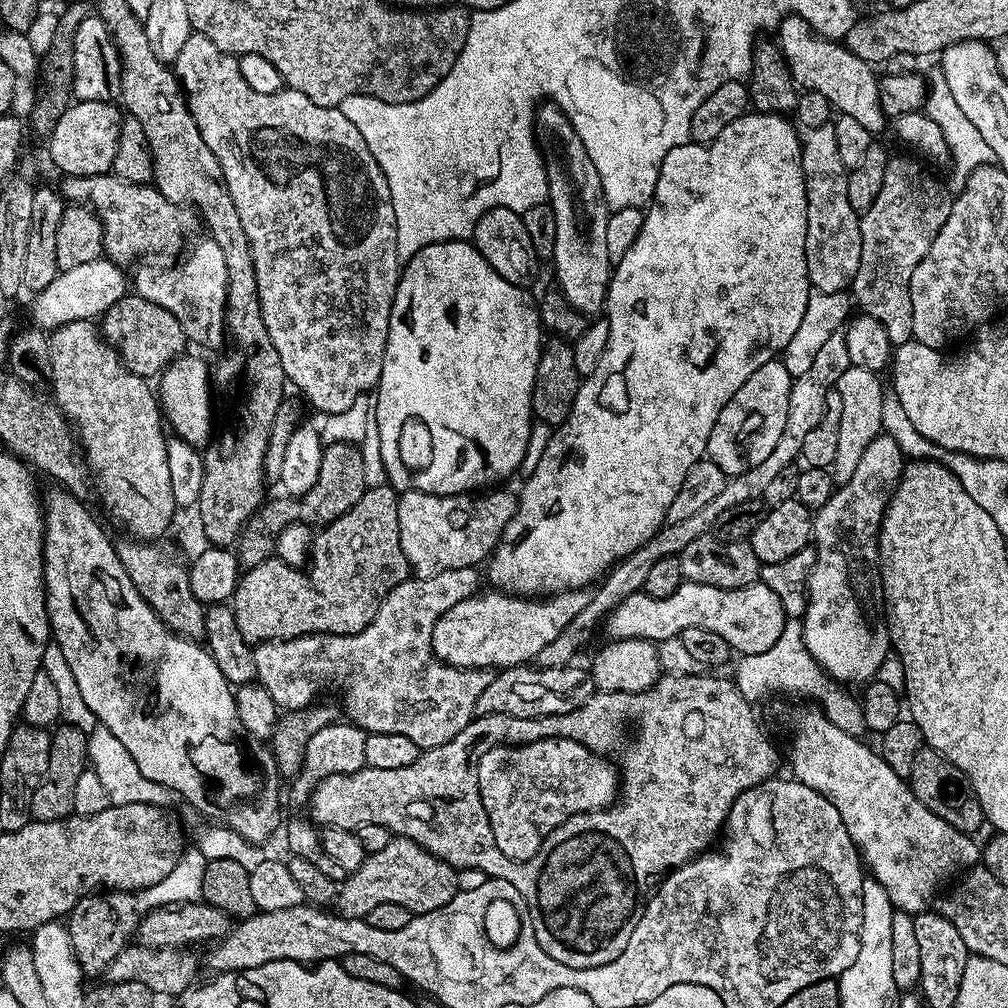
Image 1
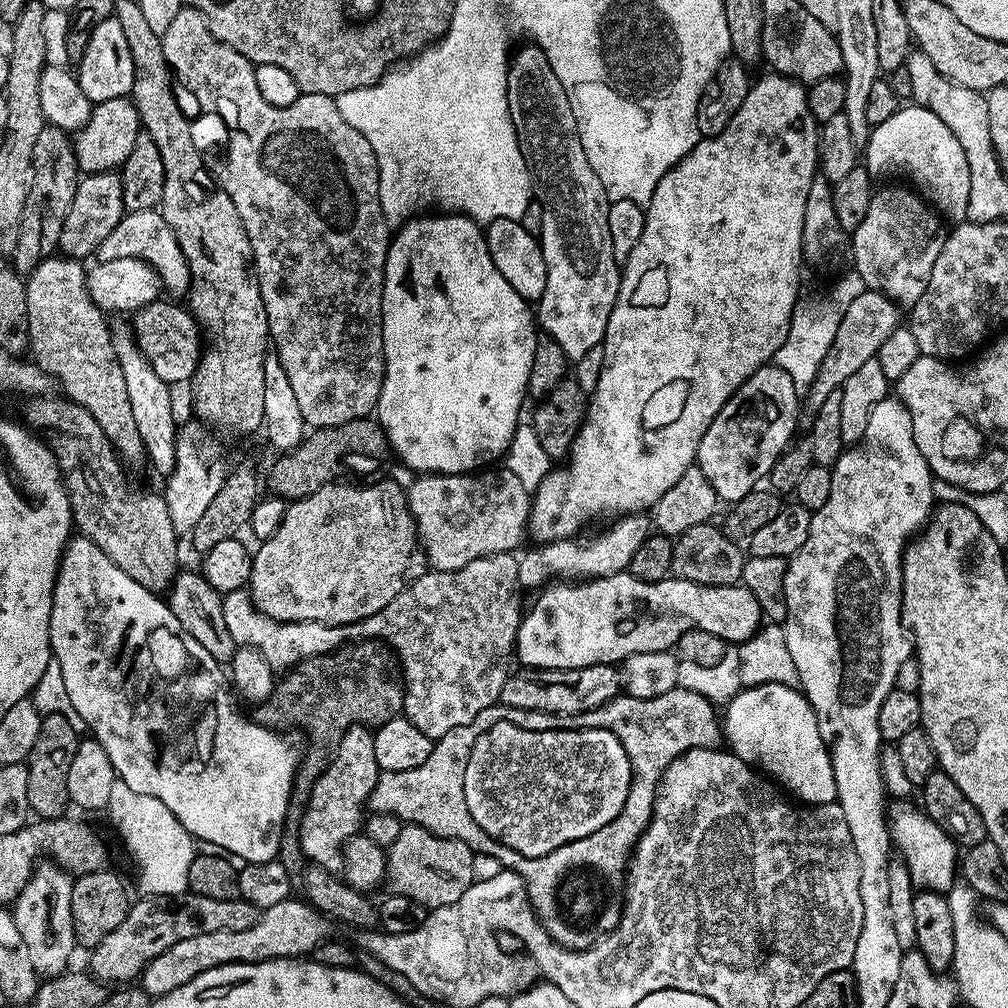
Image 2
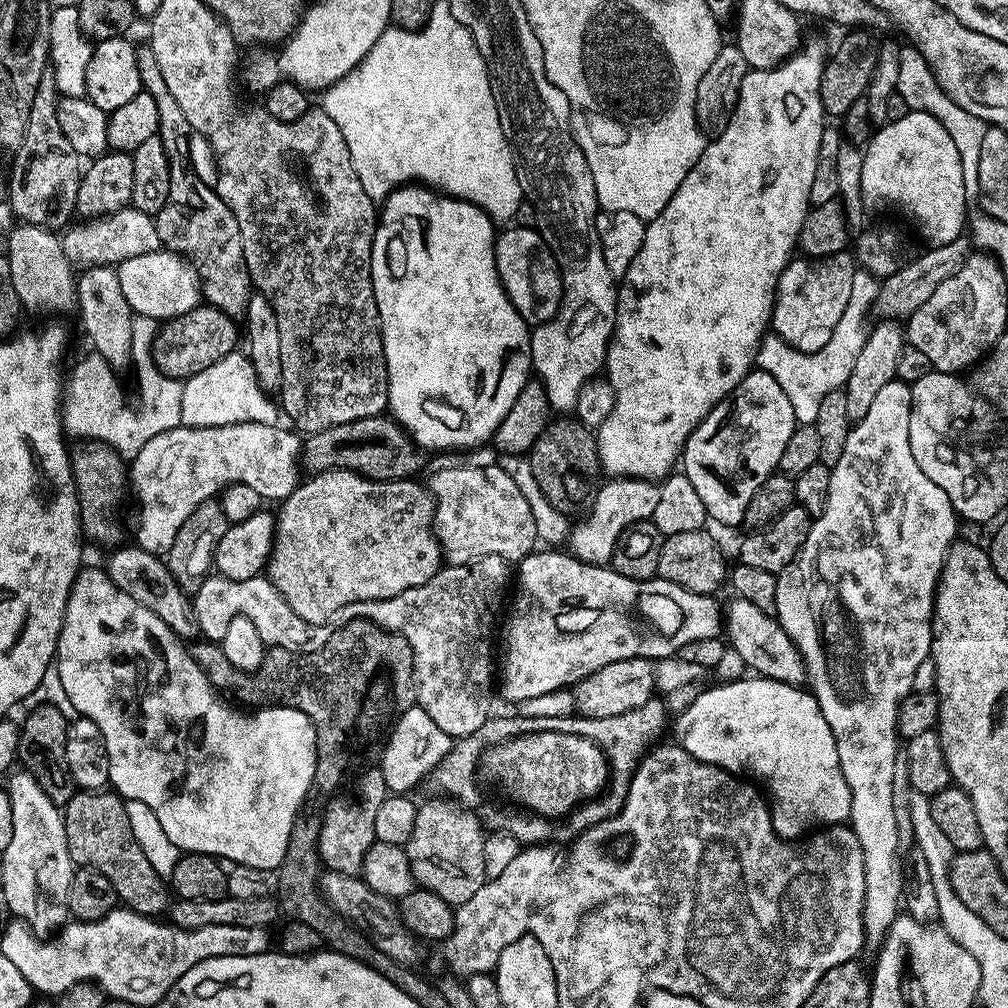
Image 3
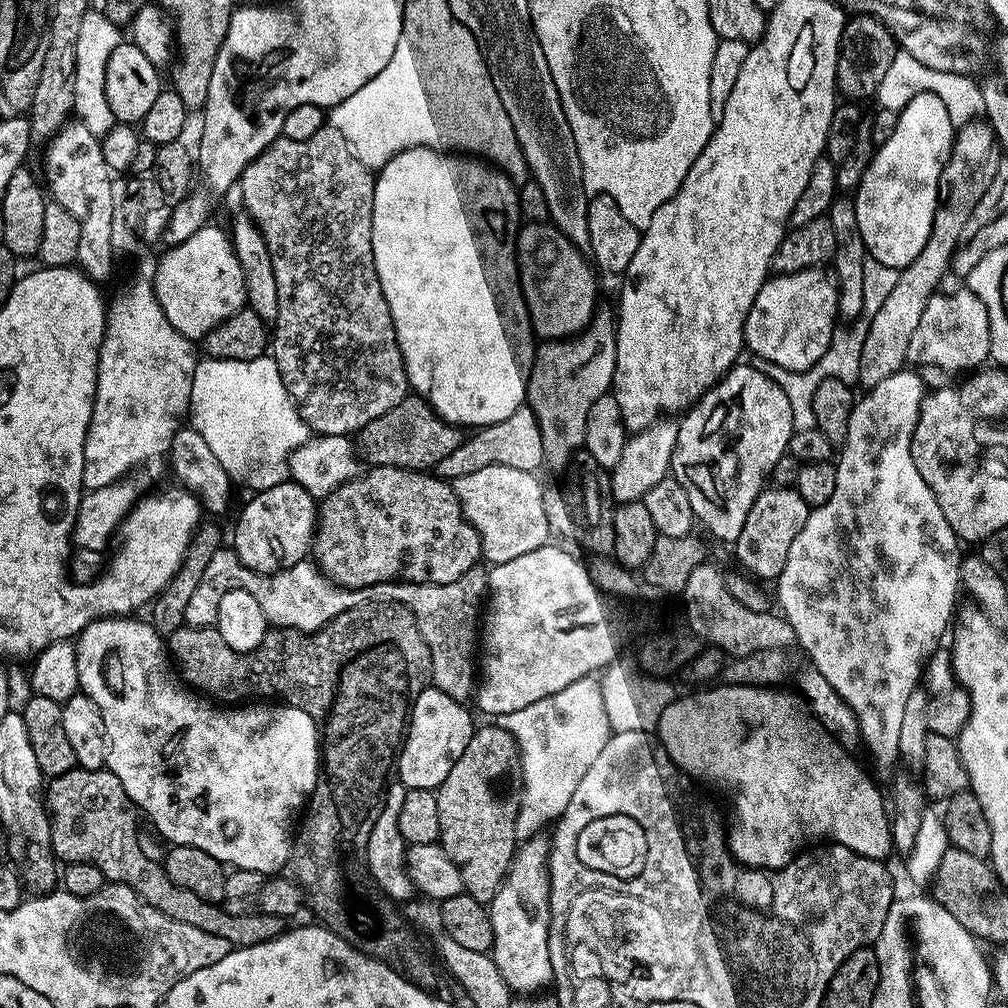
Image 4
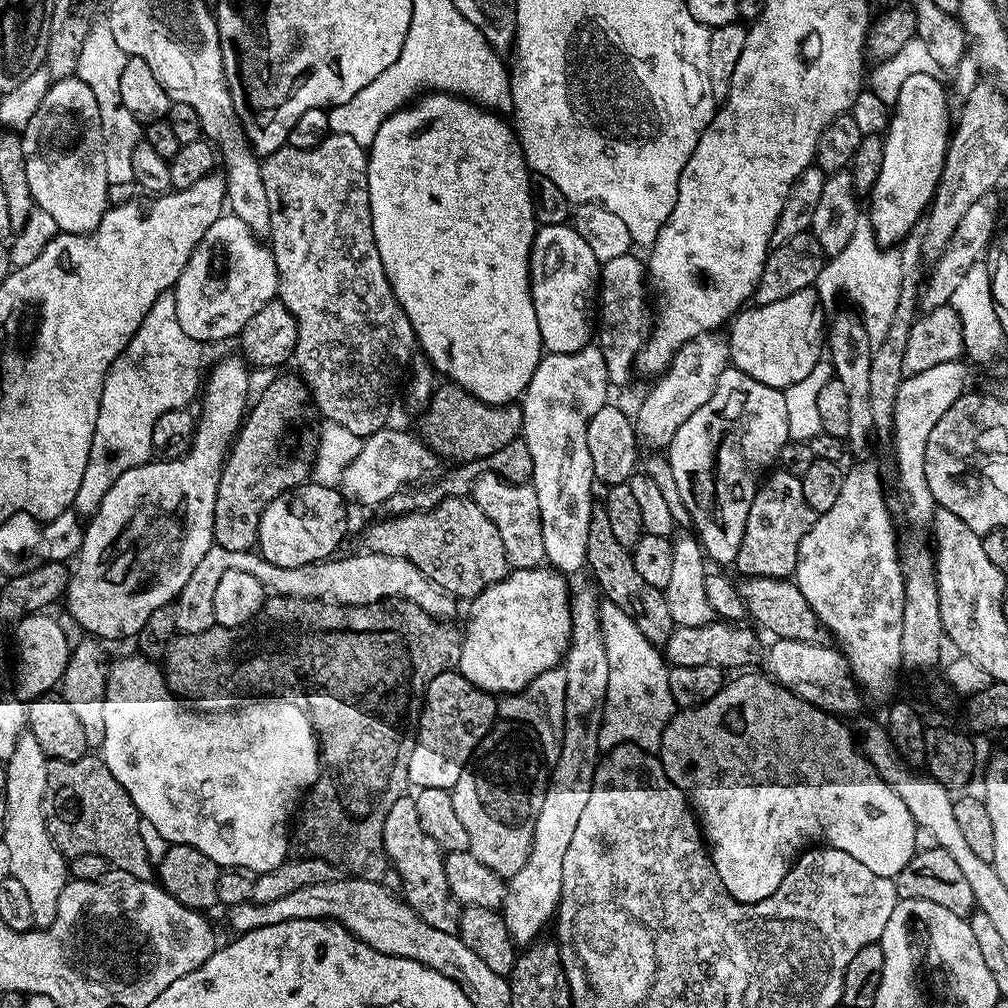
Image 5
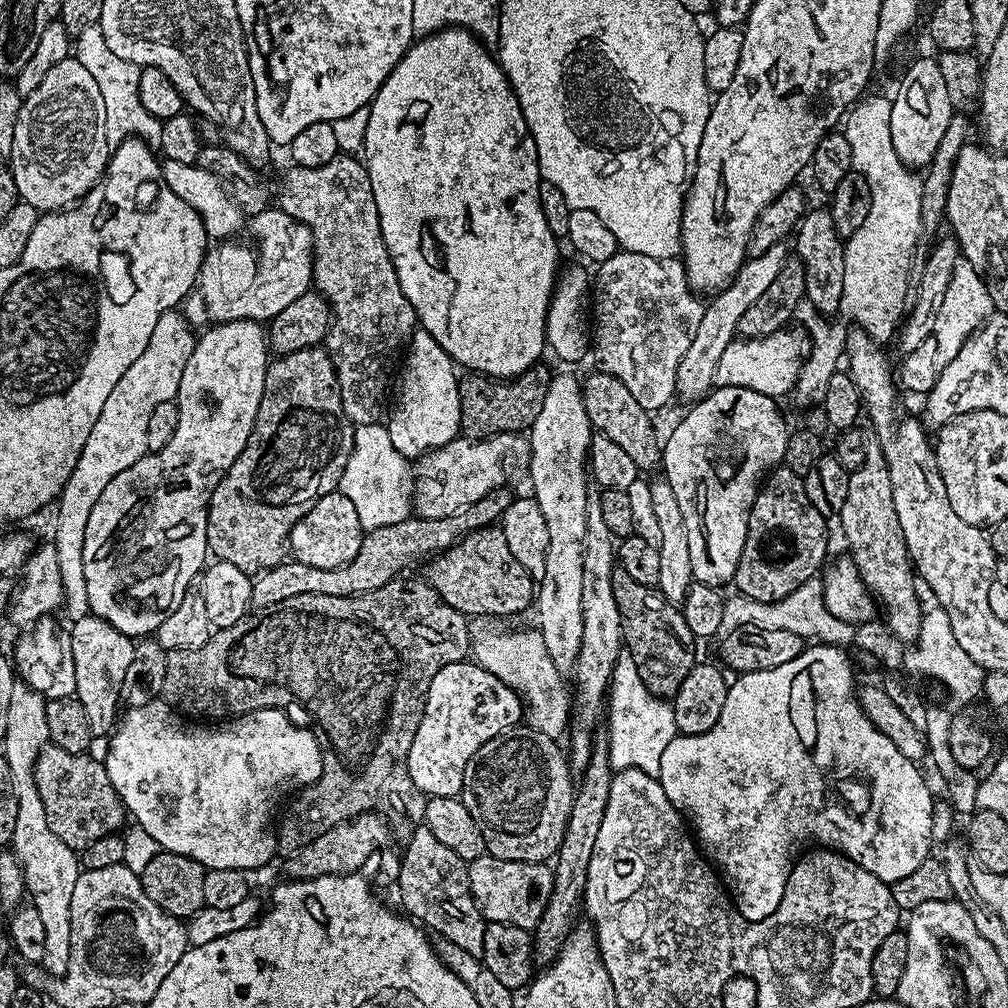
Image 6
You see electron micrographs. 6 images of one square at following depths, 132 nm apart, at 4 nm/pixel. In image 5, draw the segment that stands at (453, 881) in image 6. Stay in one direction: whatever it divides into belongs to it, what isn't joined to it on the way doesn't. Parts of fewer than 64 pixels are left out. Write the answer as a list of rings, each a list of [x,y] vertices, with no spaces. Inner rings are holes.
[[[406,794],[398,798],[398,802],[390,806],[390,814],[386,814],[386,822],[382,826],[381,841],[394,871],[400,876],[403,899],[407,900],[408,905],[416,911],[418,918],[434,926],[434,930],[459,933],[462,905],[454,898],[446,882],[444,873],[446,853],[438,842],[422,830],[415,799],[411,795]]]

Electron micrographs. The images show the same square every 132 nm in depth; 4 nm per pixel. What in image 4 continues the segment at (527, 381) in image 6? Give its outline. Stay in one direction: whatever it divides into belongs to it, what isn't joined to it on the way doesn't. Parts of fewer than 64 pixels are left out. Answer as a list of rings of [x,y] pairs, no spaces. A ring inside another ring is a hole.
[[[409,394],[404,397],[402,402],[398,402],[398,406],[394,406],[394,410],[386,410],[386,414],[382,414],[382,418],[374,418],[374,422],[370,422],[365,428],[360,429],[358,439],[360,439],[360,442],[358,441],[359,455],[364,460],[365,458],[368,459],[369,465],[382,468],[432,470],[435,469],[438,462],[442,462],[442,458],[446,458],[449,454],[454,454],[454,450],[458,450],[462,432],[457,425],[446,423],[428,405],[428,401],[423,396]]]

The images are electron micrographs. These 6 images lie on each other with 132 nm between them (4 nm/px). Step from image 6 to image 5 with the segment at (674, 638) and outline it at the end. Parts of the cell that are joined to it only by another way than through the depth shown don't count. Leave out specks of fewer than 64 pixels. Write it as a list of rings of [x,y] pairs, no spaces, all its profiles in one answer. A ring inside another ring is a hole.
[[[602,506],[595,507],[590,518],[590,538],[586,538],[587,571],[592,571],[595,587],[603,597],[620,607],[634,620],[642,634],[649,642],[657,646],[667,643],[674,627],[670,618],[670,606],[666,606],[666,598],[661,589],[650,586],[650,582],[642,579],[638,569],[634,567],[631,551],[614,538],[610,526],[610,518]]]

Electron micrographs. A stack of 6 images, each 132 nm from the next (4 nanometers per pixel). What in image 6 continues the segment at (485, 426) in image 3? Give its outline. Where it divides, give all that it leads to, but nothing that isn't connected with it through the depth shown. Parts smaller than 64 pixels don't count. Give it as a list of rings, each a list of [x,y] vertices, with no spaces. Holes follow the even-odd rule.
[[[445,28],[417,39],[405,52],[398,66],[394,66],[386,82],[382,82],[378,94],[367,107],[368,121],[362,159],[370,174],[370,190],[374,190],[378,222],[382,226],[386,250],[398,274],[398,286],[402,286],[402,294],[406,294],[410,306],[414,306],[419,327],[425,328],[434,342],[438,342],[438,346],[442,346],[442,350],[446,350],[446,354],[450,354],[452,361],[461,369],[489,378],[515,378],[537,363],[543,357],[540,355],[546,352],[544,327],[548,303],[552,300],[552,289],[556,287],[558,269],[561,267],[561,245],[550,232],[539,202],[542,177],[538,166],[538,150],[526,126],[522,106],[508,76],[500,67],[499,59],[488,52],[491,51],[471,31],[462,28]]]

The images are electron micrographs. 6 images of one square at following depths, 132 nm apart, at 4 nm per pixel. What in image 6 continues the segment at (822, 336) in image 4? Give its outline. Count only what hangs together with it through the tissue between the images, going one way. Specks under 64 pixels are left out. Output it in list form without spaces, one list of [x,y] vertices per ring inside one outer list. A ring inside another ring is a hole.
[[[798,326],[780,329],[764,338],[732,340],[718,362],[715,385],[721,388],[750,389],[775,400],[781,399],[780,396],[788,392],[790,394],[795,389],[803,364],[809,358],[811,346],[810,335]]]

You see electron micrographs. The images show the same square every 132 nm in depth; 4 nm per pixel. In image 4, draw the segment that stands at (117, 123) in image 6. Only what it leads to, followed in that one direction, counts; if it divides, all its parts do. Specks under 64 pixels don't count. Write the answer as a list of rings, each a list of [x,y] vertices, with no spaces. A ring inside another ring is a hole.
[[[90,8],[83,15],[82,27],[78,32],[78,50],[75,60],[75,94],[73,113],[82,121],[86,130],[97,138],[102,138],[114,126],[113,111],[106,102],[105,94],[105,68],[110,54],[122,42],[119,25],[110,22],[103,11]]]

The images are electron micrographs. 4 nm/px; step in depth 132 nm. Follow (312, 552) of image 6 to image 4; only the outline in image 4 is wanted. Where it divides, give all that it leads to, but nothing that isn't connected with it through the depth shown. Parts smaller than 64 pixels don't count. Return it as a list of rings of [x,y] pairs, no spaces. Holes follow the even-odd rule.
[[[287,483],[262,489],[241,510],[236,520],[236,537],[230,544],[241,563],[252,572],[271,574],[287,570],[303,561],[313,547],[318,519],[317,501],[301,484]]]

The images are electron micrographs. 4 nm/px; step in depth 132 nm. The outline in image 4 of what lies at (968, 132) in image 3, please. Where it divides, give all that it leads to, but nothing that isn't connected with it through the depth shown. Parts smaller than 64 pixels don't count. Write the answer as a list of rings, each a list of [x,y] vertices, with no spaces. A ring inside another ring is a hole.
[[[897,49],[894,60],[877,90],[876,102],[879,107],[901,111],[914,96],[934,93],[945,105],[951,122],[959,128],[979,117],[984,110],[980,84],[973,80],[975,79],[971,75],[931,70],[930,67],[923,66],[922,62],[915,61],[907,52]]]

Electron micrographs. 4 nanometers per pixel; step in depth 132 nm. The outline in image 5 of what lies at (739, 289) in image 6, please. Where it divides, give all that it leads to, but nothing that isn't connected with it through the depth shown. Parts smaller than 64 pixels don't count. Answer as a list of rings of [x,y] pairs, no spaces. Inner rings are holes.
[[[709,330],[699,333],[693,340],[688,340],[674,354],[668,368],[655,381],[656,384],[644,396],[640,409],[634,412],[636,435],[652,450],[664,450],[671,444],[674,434],[694,414],[694,410],[710,402],[718,374],[729,367],[729,337],[720,330]]]

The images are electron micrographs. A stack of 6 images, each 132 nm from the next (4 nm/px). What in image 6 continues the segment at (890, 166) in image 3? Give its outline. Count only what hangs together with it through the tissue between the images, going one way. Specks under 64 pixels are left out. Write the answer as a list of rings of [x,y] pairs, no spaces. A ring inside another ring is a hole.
[[[933,57],[914,61],[901,78],[891,101],[890,136],[899,160],[911,168],[927,167],[954,114],[939,63]]]

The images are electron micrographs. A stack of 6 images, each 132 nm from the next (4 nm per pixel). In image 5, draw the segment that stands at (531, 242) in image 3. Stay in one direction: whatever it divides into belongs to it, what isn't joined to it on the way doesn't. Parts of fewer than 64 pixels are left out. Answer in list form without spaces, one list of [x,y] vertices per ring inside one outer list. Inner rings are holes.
[[[571,223],[539,225],[530,250],[528,277],[532,283],[534,314],[538,318],[540,343],[545,353],[574,354],[593,343],[594,329],[598,324],[598,289],[600,287],[600,262],[594,258],[589,243],[578,234]]]

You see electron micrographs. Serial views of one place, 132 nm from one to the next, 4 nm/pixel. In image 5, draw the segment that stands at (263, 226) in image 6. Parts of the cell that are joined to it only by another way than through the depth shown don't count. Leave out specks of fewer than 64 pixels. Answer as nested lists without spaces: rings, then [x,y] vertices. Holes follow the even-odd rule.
[[[225,214],[206,230],[202,242],[190,254],[190,262],[182,270],[174,289],[176,294],[176,305],[178,306],[178,322],[182,330],[190,334],[190,338],[201,342],[208,340],[228,340],[239,337],[240,331],[266,306],[271,300],[277,299],[280,291],[280,279],[276,263],[272,257],[271,247],[253,236],[252,231],[242,218],[231,214]]]

